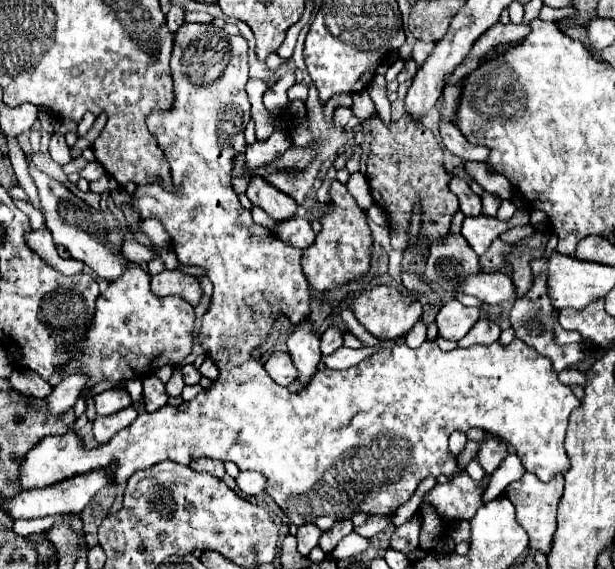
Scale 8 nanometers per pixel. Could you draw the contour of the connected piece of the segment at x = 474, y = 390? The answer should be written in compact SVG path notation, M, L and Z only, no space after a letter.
M187 24L183 28L177 30L175 34L175 46L173 46L173 56L171 56L171 72L173 72L173 92L175 92L175 102L169 110L153 110L147 118L147 126L149 126L149 132L157 138L159 142L159 148L163 150L163 156L167 158L169 166L171 166L171 182L173 182L173 188L175 192L169 192L165 190L163 182L157 178L155 182L149 182L145 186L137 186L133 198L129 198L127 190L125 188L117 188L111 192L111 198L115 202L117 208L123 208L127 202L139 212L139 216L145 220L145 218L157 218L165 230L169 232L171 236L171 246L177 254L177 258L183 262L183 264L191 264L191 266L201 266L207 274L207 278L213 282L213 296L211 296L211 302L205 310L205 314L201 316L201 326L199 326L199 332L197 332L197 340L201 342L201 346L205 348L205 354L213 358L213 362L217 364L219 368L219 376L217 380L213 382L213 386L201 394L197 394L193 400L189 402L183 402L181 406L163 406L159 408L157 412L145 412L145 414L139 414L137 420L129 426L129 428L123 428L121 432L117 432L117 436L113 436L107 444L101 444L99 448L85 448L79 440L79 436L75 432L67 432L63 436L45 436L45 440L41 440L31 452L29 456L25 458L25 462L21 464L21 472L19 472L19 480L21 480L21 486L23 488L33 488L33 486L49 486L49 484L55 484L59 480L65 480L65 478L71 478L71 476L77 476L77 474L83 474L83 472L91 472L99 466L107 466L111 460L117 460L117 472L115 472L115 482L127 482L129 476L137 470L145 470L157 462L163 462L163 460L173 460L173 462L179 462L179 464L189 464L191 460L195 458L219 458L219 460L233 460L241 470L257 470L257 472L263 472L267 476L267 494L281 506L281 510L289 516L289 520L297 526L305 524L305 522L313 522L317 524L321 530L329 530L333 522L337 520L347 520L351 518L355 512L363 512L363 514L369 514L369 516L393 516L395 510L399 506L403 506L405 502L411 500L411 496L415 494L417 486L421 484L421 480L425 480L427 476L451 476L455 474L457 470L457 464L455 460L449 456L449 448L447 448L447 440L451 436L451 432L459 430L459 432L467 432L469 428L481 428L489 434L495 434L495 436L501 436L503 440L507 440L511 446L515 446L515 450L519 452L519 456L523 458L523 464L529 472L535 472L543 482L549 482L551 478L555 478L557 474L565 474L569 470L569 456L565 452L565 434L567 434L567 426L569 426L569 416L571 412L579 406L579 400L575 398L575 394L571 392L569 386L561 384L559 378L557 378L557 372L553 370L553 366L549 364L549 360L545 360L543 356L539 356L533 348L529 348L523 340L515 338L511 344L503 346L499 342L495 344L475 344L471 348L455 348L451 352L443 352L435 342L429 342L425 340L419 348L409 348L405 344L395 344L389 352L383 350L379 354L373 354L369 358L365 358L363 362L359 362L357 366L353 368L347 368L347 370L323 370L323 372L317 372L317 376L313 376L313 380L309 382L309 388L301 390L301 392L289 392L285 386L279 386L277 382L271 380L271 376L265 372L263 364L259 360L253 360L251 358L251 350L255 350L257 346L261 346L265 340L267 340L267 334L271 330L271 324L277 316L281 314L289 314L291 320L303 320L305 316L309 316L309 282L305 280L303 276L303 270L301 270L301 250L299 248L293 248L289 244L281 244L281 240L277 240L275 236L271 236L273 232L255 224L253 218L251 218L251 210L245 210L241 204L239 204L239 198L237 194L233 192L231 188L231 160L245 152L245 126L247 122L251 120L251 104L249 104L249 98L247 98L247 92L245 92L245 84L249 80L249 62L247 62L247 40L237 34L237 36L231 36L227 34L223 28L217 28L213 24Z

